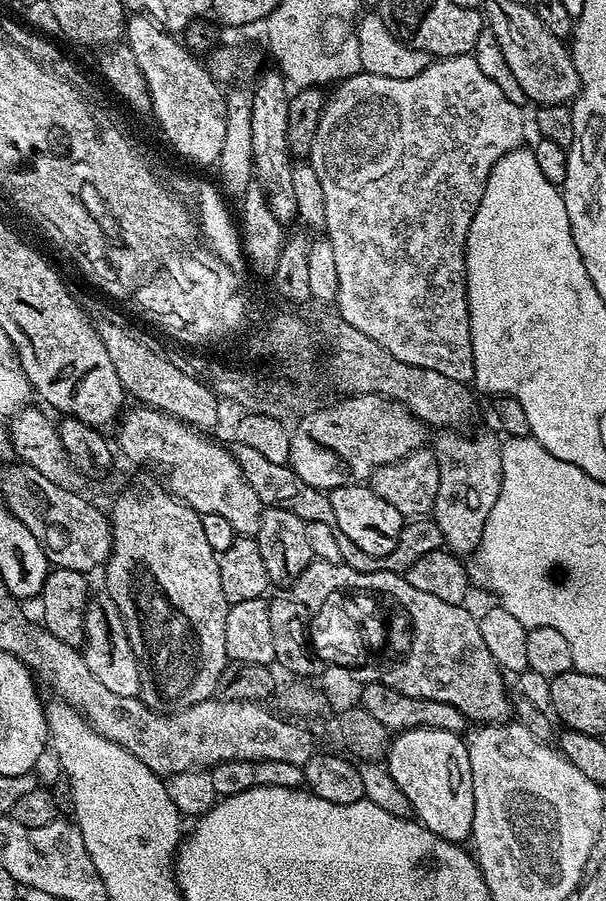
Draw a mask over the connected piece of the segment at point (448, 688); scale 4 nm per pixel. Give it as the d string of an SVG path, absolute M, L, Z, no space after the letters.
M313 559L310 566L291 585L290 595L293 600L302 602L302 606L311 609L310 593L316 592L316 604L328 588L336 588L336 584L364 584L367 588L388 588L388 592L396 592L408 608L412 608L412 616L416 616L416 652L412 652L412 660L400 668L400 672L392 672L388 676L388 685L402 694L410 694L410 698L430 698L434 702L446 702L454 706L462 715L477 725L499 724L509 719L514 704L508 701L508 688L504 685L504 676L484 641L484 632L480 624L467 612L467 607L450 602L442 602L434 598L434 594L426 594L422 590L414 590L410 586L407 575L398 572L359 572L346 563L326 562Z

